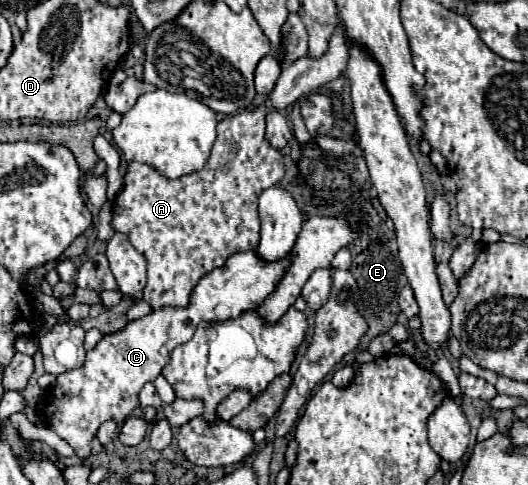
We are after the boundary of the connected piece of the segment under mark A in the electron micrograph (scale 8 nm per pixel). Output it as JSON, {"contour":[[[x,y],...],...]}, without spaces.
{"contour":[[[337,30],[329,38],[327,54],[319,58],[303,56],[297,58],[289,68],[285,68],[275,82],[275,88],[267,96],[265,104],[253,110],[245,110],[233,116],[225,116],[217,124],[217,140],[211,148],[211,154],[205,162],[203,170],[197,170],[195,174],[185,174],[183,178],[163,178],[159,170],[153,166],[141,164],[141,162],[129,162],[123,190],[117,194],[113,202],[113,230],[123,232],[129,236],[131,244],[137,252],[141,252],[147,258],[147,286],[143,290],[143,300],[151,304],[153,310],[163,306],[187,306],[191,290],[199,282],[199,278],[207,272],[211,272],[217,266],[223,266],[229,256],[237,252],[255,250],[259,244],[259,216],[257,216],[257,198],[263,190],[275,186],[283,178],[283,156],[279,150],[271,148],[265,140],[265,116],[273,110],[285,110],[289,104],[299,100],[305,92],[313,92],[327,82],[341,76],[341,72],[347,66],[347,44],[345,34]]]}

